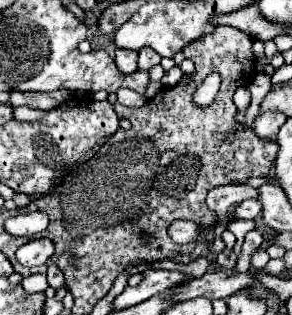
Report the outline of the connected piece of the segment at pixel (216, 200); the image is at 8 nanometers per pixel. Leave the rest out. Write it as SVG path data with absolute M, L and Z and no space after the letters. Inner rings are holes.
M226 184L226 186L216 186L208 192L208 198L206 198L206 204L208 208L216 214L218 218L218 226L228 226L230 218L228 218L228 210L230 206L242 202L242 200L248 200L248 198L254 198L254 188L246 186L246 184Z

